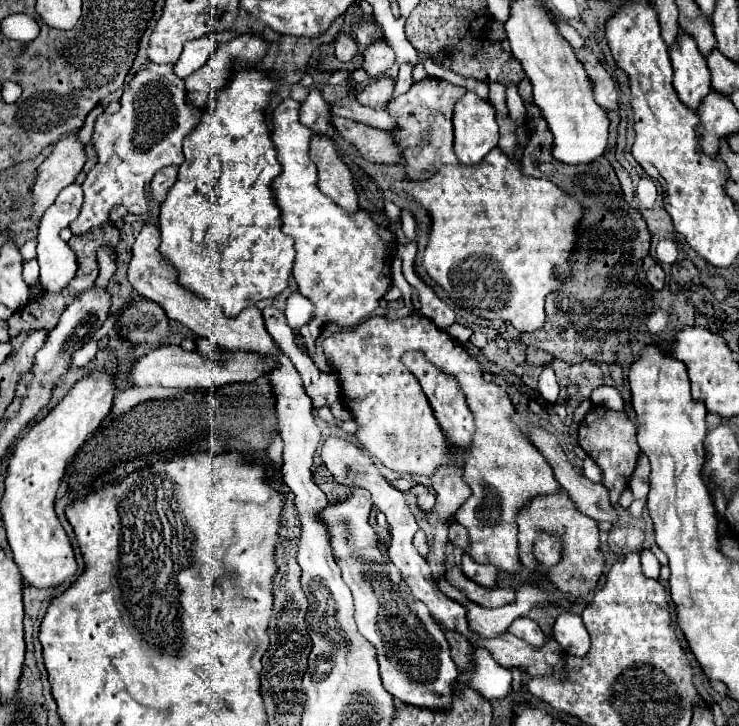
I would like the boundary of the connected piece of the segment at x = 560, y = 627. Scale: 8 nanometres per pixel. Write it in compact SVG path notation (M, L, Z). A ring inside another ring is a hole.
M570 612L558 616L554 624L554 640L572 656L584 656L590 650L590 636L582 624L582 618Z

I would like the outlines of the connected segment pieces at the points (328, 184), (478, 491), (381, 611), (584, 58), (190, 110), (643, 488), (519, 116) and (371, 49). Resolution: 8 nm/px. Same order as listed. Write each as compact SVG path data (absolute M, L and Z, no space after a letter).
M312 134L310 158L318 168L318 188L348 214L354 214L358 210L358 196L352 186L352 174L338 158L334 142L328 136Z
M416 312L398 320L372 316L352 330L332 334L322 346L342 382L344 404L360 426L356 442L394 472L430 476L436 466L448 462L450 454L430 402L416 382L416 376L404 368L402 354L408 350L420 350L434 366L458 378L476 418L476 434L472 450L464 462L464 480L472 488L472 494L460 510L456 510L456 520L468 530L468 554L472 560L516 574L520 568L516 516L536 496L556 494L560 484L544 456L512 422L514 406L506 390L498 384L484 382L476 358L472 358L432 320L426 320Z
M350 488L350 490L352 490L352 496L342 504L326 506L326 510L322 512L322 518L330 528L334 558L338 566L342 568L342 578L350 586L352 596L354 596L358 630L376 648L380 676L382 676L384 688L390 694L394 694L400 702L412 704L416 708L448 710L448 706L452 706L452 684L454 684L454 678L458 676L458 668L450 658L450 646L444 638L444 632L432 620L432 616L428 614L428 608L412 596L412 592L408 590L396 566L392 566L392 562L380 554L382 542L368 522L368 516L372 510L372 500L370 500L368 490L364 488Z
M578 48L574 50L578 62L582 62L584 70L588 72L588 80L594 86L594 100L604 110L618 110L618 90L612 80L612 76L604 70L604 66L598 62L598 58L592 54L590 48Z
M146 62L142 70L134 74L120 104L120 112L100 114L96 120L92 142L98 152L98 164L88 172L82 184L84 204L80 216L70 224L70 230L76 236L86 234L96 226L104 226L108 222L110 208L116 204L126 206L132 214L144 214L148 208L144 188L158 170L182 164L182 142L208 110L188 104L184 80L172 72L170 64L154 62Z
M634 476L630 480L630 490L632 490L634 498L646 498L646 494L648 494L648 482L644 482L642 478Z
M506 86L506 104L508 104L508 116L522 126L526 122L526 108L518 94L518 86Z
M384 40L372 42L364 52L364 68L372 78L378 78L388 72L388 68L396 62L392 48Z

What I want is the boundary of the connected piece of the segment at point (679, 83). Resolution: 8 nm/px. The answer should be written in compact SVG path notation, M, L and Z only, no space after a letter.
M684 30L678 32L678 38L670 48L670 60L674 68L674 88L680 100L688 108L696 110L712 90L710 70L706 66L706 58L696 46L696 40L690 34L684 34Z

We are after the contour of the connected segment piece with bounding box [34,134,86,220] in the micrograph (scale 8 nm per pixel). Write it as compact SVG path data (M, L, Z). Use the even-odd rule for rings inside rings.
M78 134L60 138L54 144L48 160L38 168L38 178L34 184L34 218L40 220L48 206L56 200L58 192L72 184L86 164L84 144Z

